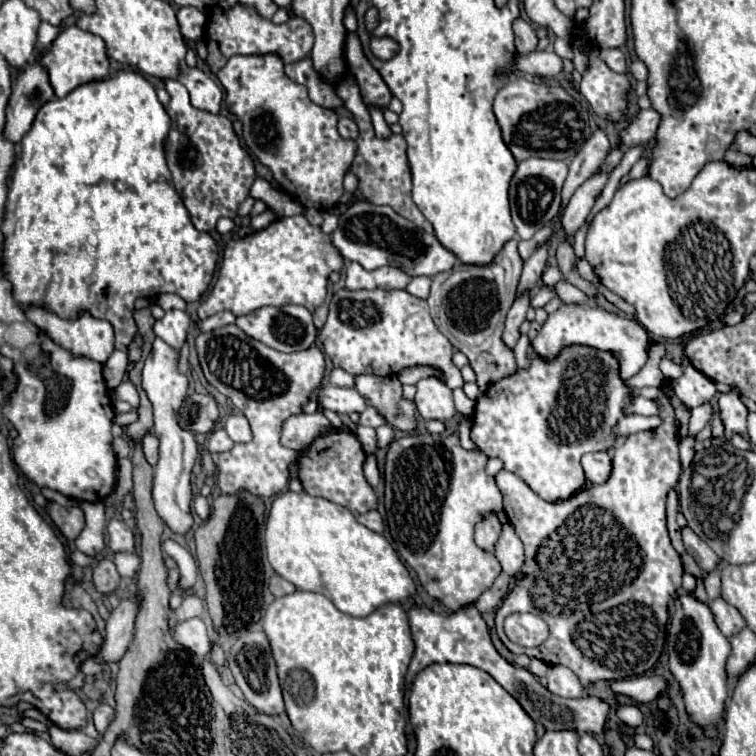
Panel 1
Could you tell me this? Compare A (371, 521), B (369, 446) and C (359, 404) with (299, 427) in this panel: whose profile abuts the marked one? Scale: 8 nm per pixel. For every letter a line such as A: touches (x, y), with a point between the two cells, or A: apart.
A: apart
B: apart
C: touches (322, 404)

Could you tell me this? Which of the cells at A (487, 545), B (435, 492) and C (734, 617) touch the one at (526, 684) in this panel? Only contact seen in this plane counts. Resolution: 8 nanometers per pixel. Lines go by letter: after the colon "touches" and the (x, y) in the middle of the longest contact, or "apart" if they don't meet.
A: apart
B: touches (464, 605)
C: apart

